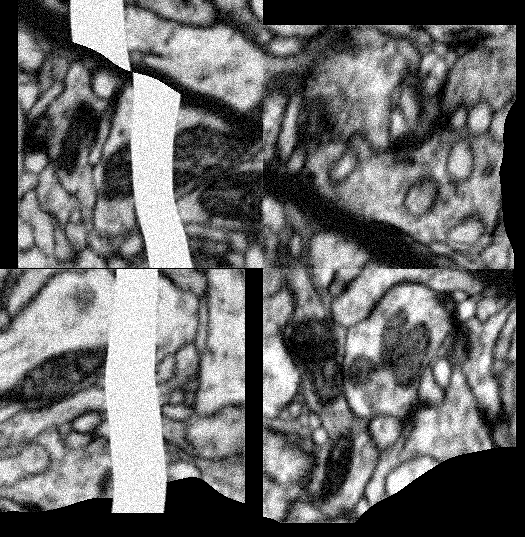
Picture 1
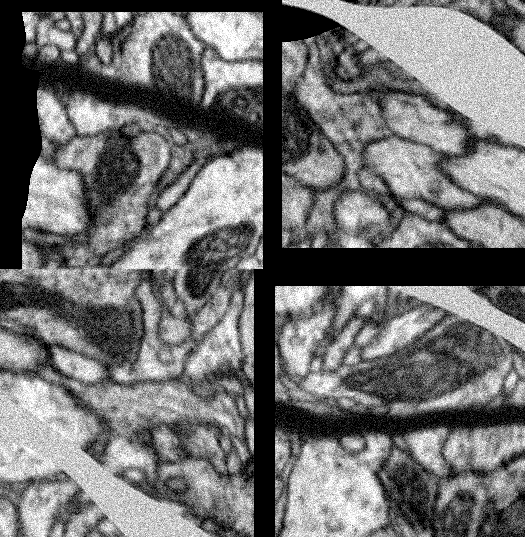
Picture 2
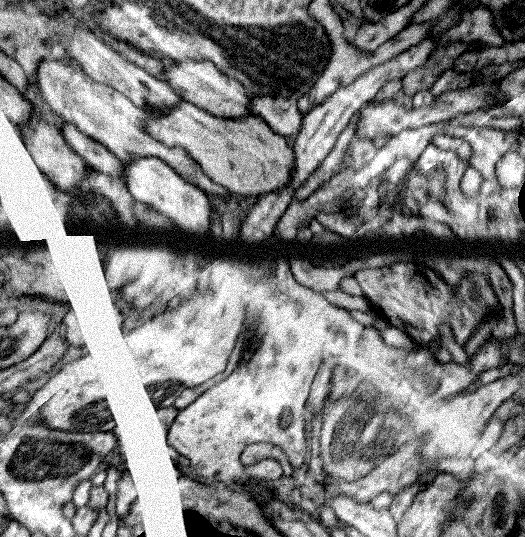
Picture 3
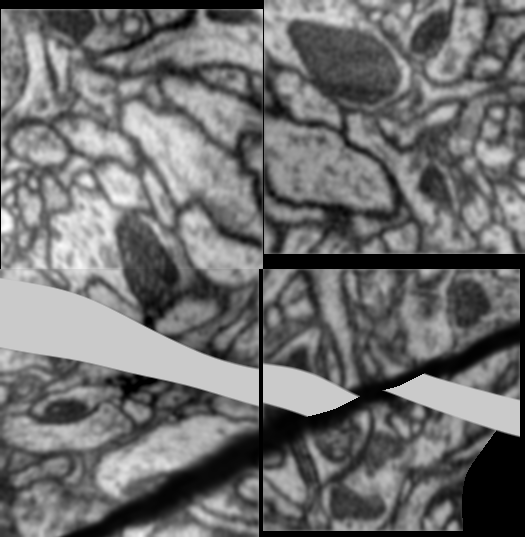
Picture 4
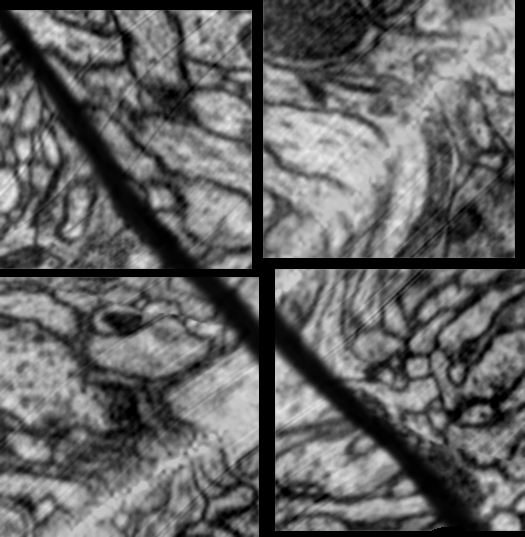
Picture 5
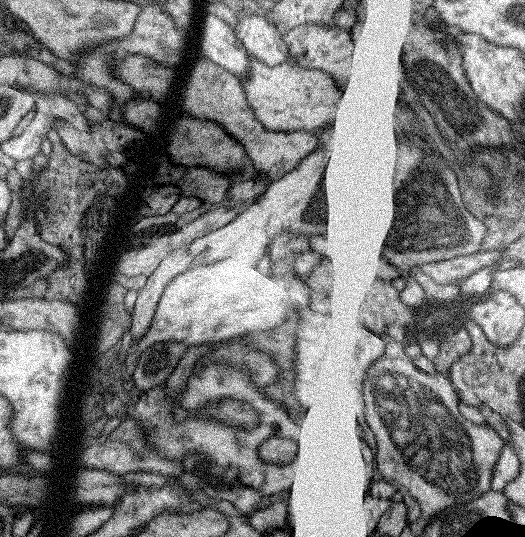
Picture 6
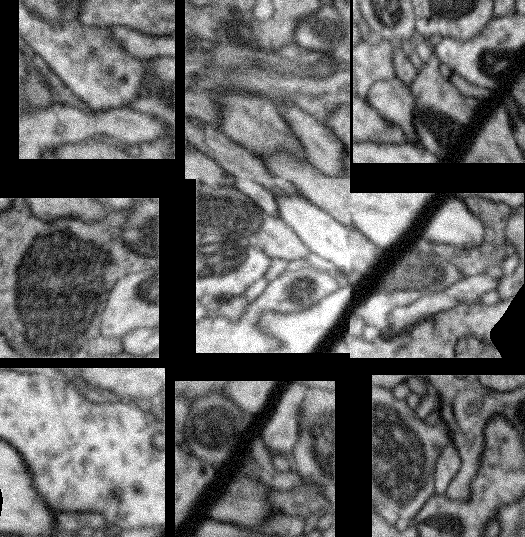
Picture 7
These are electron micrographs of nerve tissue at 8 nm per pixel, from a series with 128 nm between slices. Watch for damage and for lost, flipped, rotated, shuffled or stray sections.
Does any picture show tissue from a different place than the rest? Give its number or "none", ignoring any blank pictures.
none

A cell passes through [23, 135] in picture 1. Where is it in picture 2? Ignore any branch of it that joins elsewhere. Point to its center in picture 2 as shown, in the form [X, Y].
[104, 49]

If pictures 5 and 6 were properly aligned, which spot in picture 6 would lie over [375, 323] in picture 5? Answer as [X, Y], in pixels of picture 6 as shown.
[308, 234]

